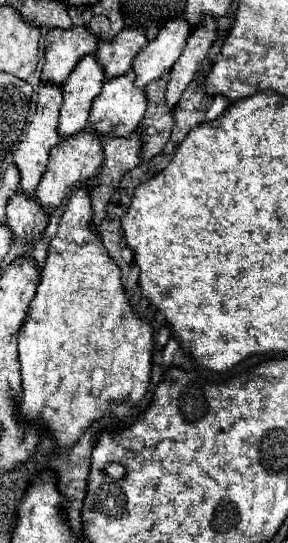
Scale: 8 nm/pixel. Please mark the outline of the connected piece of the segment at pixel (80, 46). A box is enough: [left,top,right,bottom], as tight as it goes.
[41,26,97,84]

